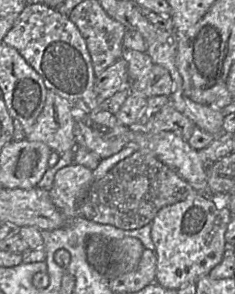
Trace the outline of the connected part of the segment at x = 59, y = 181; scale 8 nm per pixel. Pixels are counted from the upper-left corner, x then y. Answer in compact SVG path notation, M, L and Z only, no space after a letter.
M72 163L58 170L49 193L53 204L68 220L78 216L78 208L94 182L92 170Z

